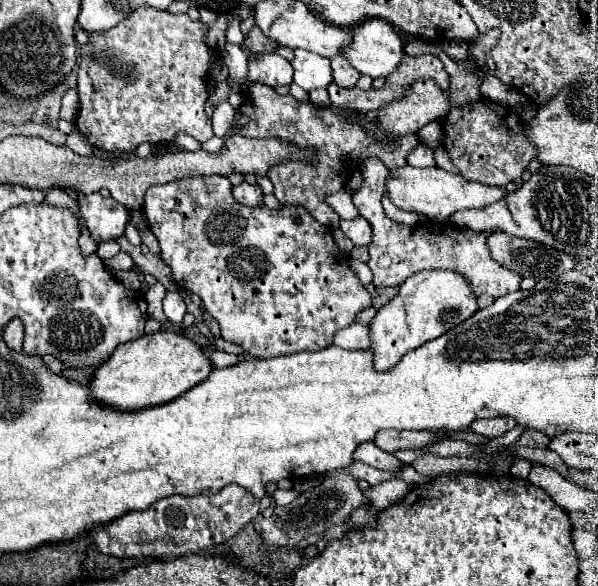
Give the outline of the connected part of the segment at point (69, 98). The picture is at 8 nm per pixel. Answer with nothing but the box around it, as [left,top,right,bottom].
[60,89,78,125]

